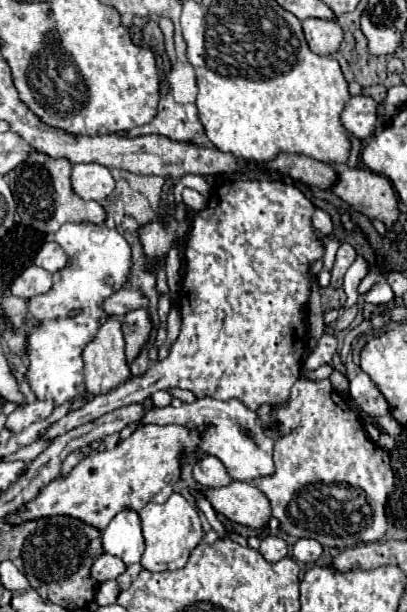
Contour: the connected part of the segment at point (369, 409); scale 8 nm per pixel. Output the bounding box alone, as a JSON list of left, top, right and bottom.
[349,371,389,417]

